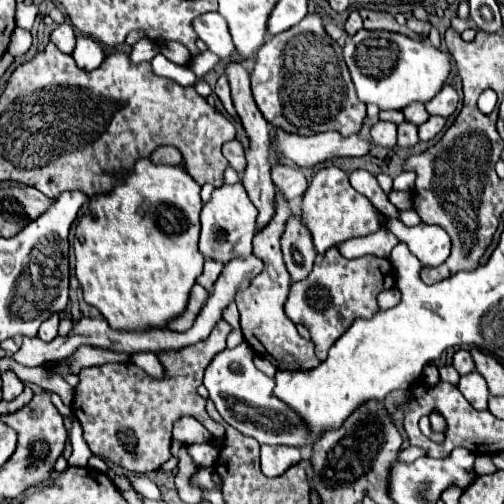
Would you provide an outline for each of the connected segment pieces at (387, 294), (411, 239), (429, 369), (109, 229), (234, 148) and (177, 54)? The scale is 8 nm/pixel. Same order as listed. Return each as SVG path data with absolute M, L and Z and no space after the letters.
M396 288L383 290L378 295L378 302L380 302L380 310L394 308L394 306L400 302L400 292L398 292L398 289Z
M389 219L386 227L399 240L406 242L422 266L440 266L450 256L450 236L440 226L418 224L408 228L398 219Z
M432 363L427 364L423 368L422 378L427 386L436 385L440 380L438 368Z
M140 158L132 174L124 174L120 180L122 182L118 182L110 192L90 198L88 210L76 226L76 276L82 286L84 300L98 308L112 328L160 328L184 312L190 288L202 274L204 256L198 250L198 216L202 210L200 186L182 166L156 166L148 158Z
M230 140L222 146L222 154L224 158L230 162L230 166L236 170L236 172L242 172L246 168L246 156L244 156L244 148L238 140Z
M166 42L164 46L160 46L160 52L168 60L172 60L174 64L180 64L180 66L188 66L192 60L192 54L188 52L188 48L180 46L180 42Z

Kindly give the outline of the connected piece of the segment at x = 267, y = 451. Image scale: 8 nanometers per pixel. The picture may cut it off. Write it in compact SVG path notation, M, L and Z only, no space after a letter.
M262 446L260 450L260 464L266 476L280 476L290 466L302 460L300 448L294 446Z

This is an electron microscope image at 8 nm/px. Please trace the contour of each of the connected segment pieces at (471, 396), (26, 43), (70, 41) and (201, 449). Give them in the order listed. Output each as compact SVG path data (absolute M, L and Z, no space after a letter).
M474 370L472 374L466 374L460 378L458 382L458 390L462 392L462 396L476 408L476 410L484 410L486 402L488 402L488 386L486 380Z
M16 28L14 34L12 34L12 40L10 40L10 46L8 46L8 52L12 56L24 56L32 46L32 34L30 30L22 30L22 28Z
M60 24L52 36L50 36L52 44L56 44L64 54L72 54L74 46L76 46L76 34L74 34L74 28L70 24Z
M208 442L208 444L196 444L196 446L188 446L188 452L192 456L192 460L198 464L198 466L212 466L218 458L218 446L216 442Z

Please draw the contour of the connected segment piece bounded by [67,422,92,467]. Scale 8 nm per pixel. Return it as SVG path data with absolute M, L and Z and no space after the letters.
M72 422L70 438L72 438L72 455L67 460L68 465L87 467L88 458L92 456L92 452L90 452L90 448L86 446L86 442L84 442L84 438L82 438L82 428L80 428L78 422Z

